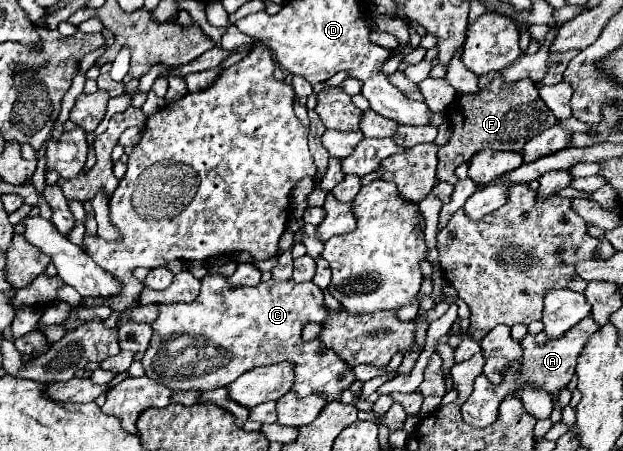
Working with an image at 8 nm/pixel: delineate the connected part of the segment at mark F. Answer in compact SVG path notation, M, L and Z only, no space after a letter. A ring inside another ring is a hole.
M490 72L480 76L480 92L474 96L456 96L450 108L446 110L446 118L454 130L450 142L438 150L438 180L448 184L458 182L454 170L460 164L468 164L468 160L484 148L490 150L510 150L522 152L522 146L556 124L556 116L546 108L544 100L538 96L538 88L532 80L520 82L502 82L498 72Z

